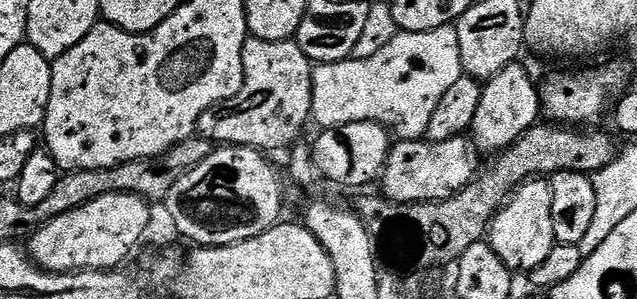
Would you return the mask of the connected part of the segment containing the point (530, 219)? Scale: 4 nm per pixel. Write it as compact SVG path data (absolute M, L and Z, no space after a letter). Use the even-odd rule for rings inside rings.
M534 179L520 185L513 192L508 203L497 212L495 219L489 224L487 240L495 251L495 255L499 255L499 259L503 259L507 268L514 271L522 269L525 275L532 274L533 269L539 267L539 263L543 263L543 259L547 259L547 255L551 255L553 246L557 244L555 227L551 223L551 187L548 180Z

